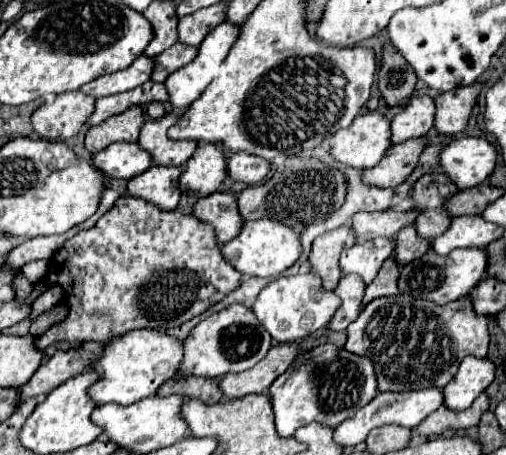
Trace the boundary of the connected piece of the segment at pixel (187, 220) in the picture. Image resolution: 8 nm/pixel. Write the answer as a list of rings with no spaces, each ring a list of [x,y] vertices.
[[[121,196],[91,230],[73,236],[61,248],[61,252],[49,260],[49,274],[45,280],[59,282],[65,288],[65,300],[69,302],[71,310],[61,324],[37,338],[37,348],[45,350],[59,340],[107,342],[109,338],[127,334],[135,328],[169,330],[217,304],[241,284],[241,278],[243,276],[237,274],[229,262],[225,262],[221,244],[217,242],[215,230],[209,222],[201,222],[195,216],[179,210],[159,210],[155,204],[149,204],[141,198],[137,200],[133,196]]]

